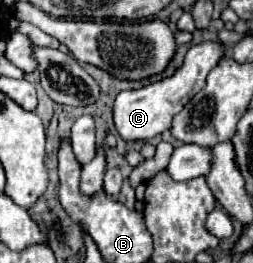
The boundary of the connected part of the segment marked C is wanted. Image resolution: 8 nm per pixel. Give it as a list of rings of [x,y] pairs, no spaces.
[[[201,42],[197,46],[191,46],[185,54],[185,60],[181,68],[175,70],[171,78],[163,78],[157,82],[151,82],[137,90],[123,90],[113,108],[113,120],[117,126],[117,132],[123,140],[151,140],[165,130],[171,128],[171,118],[183,110],[183,106],[205,86],[205,78],[209,70],[213,70],[225,56],[225,46],[219,42]]]

